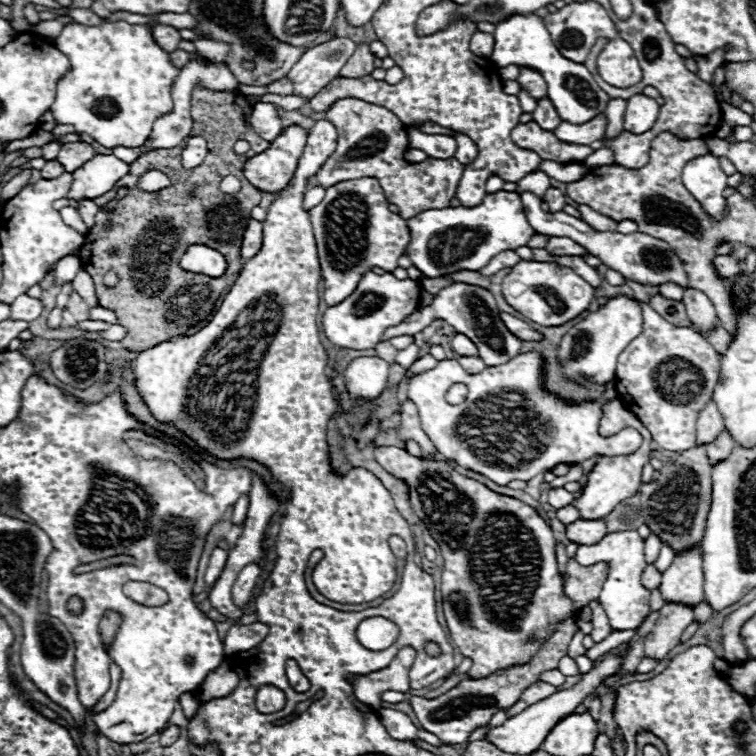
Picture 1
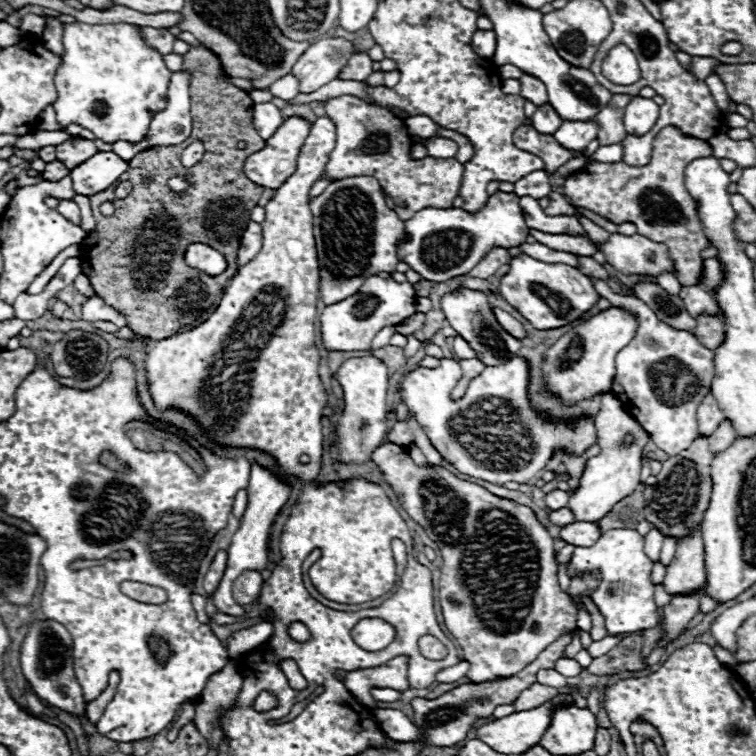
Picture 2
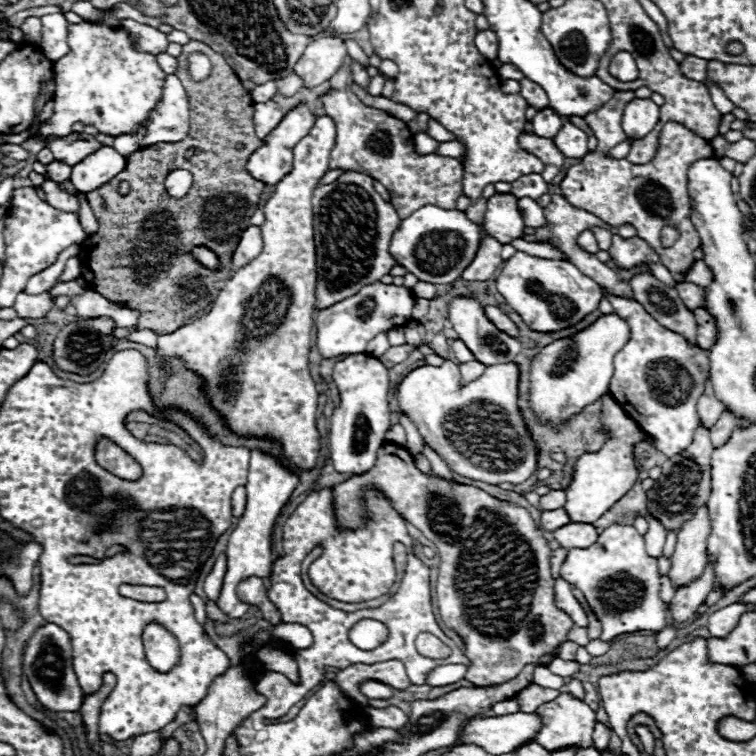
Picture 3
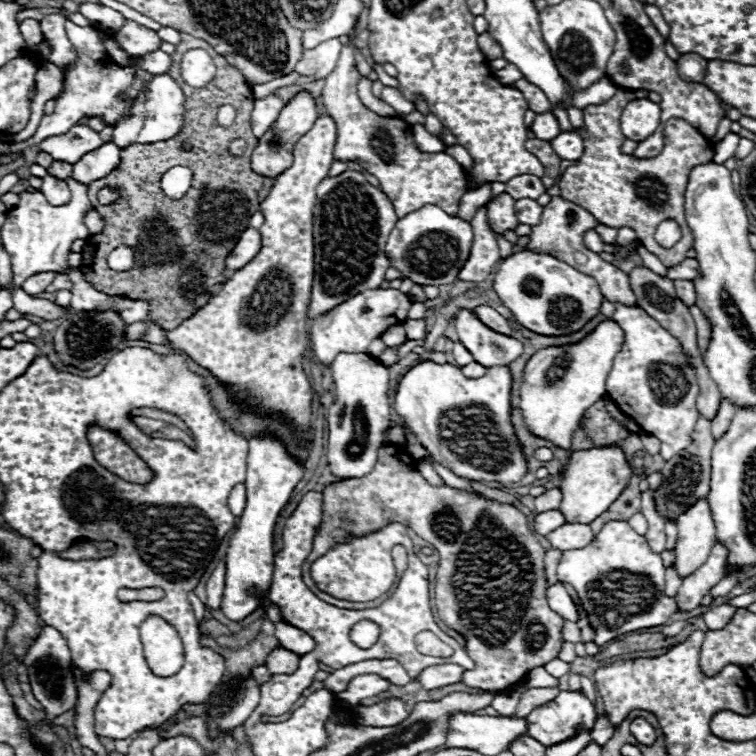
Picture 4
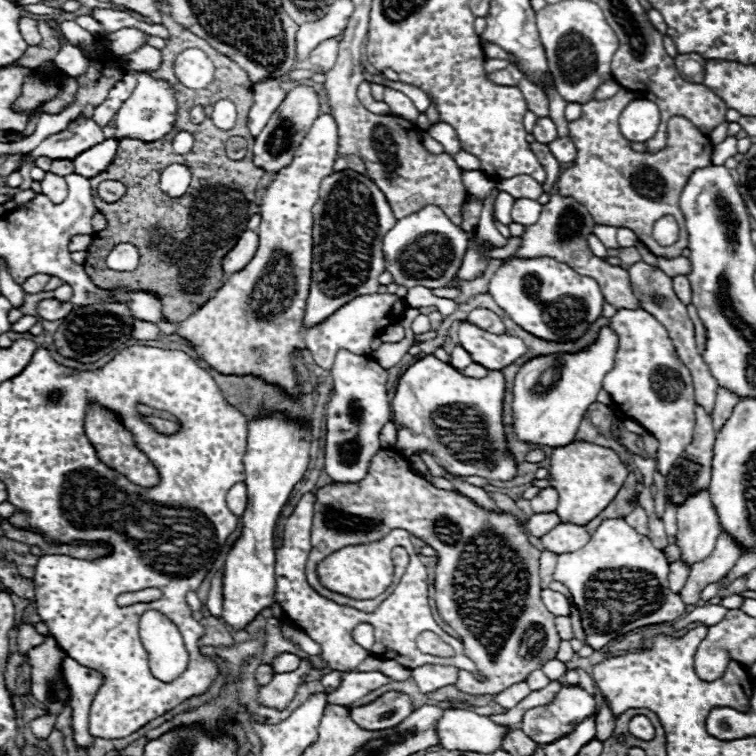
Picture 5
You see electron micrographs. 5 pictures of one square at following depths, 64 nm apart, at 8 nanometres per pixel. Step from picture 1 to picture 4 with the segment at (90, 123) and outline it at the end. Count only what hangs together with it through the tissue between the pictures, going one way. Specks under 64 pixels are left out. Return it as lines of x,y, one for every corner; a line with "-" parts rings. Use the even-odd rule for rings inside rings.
66,20
64,28
66,28
68,40
72,42
72,46
78,52
78,64
72,66
68,72
64,72
64,92
58,98
54,114
42,116
42,122
32,138
28,138
24,142
8,144
12,152
24,152
26,148
38,146
42,140
46,140
50,136
58,136
58,134
68,132
80,120
80,116
102,116
108,124
114,124
126,112
128,104
136,98
138,90
142,88
142,82
152,76
146,70
140,70
134,66
132,56
116,46
114,36
110,36
98,28
76,26
70,20
-
120,90
128,92
128,98
122,102
116,100
116,94

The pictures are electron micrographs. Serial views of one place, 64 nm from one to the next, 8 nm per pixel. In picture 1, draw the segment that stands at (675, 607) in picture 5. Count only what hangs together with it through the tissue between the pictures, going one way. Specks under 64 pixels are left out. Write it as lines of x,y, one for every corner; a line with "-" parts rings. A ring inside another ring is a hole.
622,530
606,534
598,544
592,546
578,546
574,560
582,566
606,562
608,564
608,578
602,586
598,602
608,616
612,630
636,630
640,628
650,612
650,590
642,586
642,572
648,566
644,560
644,538
638,536
636,530

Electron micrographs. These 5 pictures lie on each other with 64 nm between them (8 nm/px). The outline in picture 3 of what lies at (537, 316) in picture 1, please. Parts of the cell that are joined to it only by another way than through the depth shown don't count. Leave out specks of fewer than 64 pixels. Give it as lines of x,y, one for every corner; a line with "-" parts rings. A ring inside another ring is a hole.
516,252
514,258
504,262
496,288
504,296
506,304
520,314
524,324
536,332
560,332
576,326
594,312
604,298
602,288
570,262
536,258
526,252

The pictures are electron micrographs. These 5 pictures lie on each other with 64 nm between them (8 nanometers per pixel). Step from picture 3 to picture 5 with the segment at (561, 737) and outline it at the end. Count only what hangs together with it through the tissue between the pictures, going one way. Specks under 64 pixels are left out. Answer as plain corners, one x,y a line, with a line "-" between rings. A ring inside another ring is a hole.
564,686
550,704
524,712
520,730
534,742
548,744
568,734
578,722
594,712
596,702
592,694
580,686

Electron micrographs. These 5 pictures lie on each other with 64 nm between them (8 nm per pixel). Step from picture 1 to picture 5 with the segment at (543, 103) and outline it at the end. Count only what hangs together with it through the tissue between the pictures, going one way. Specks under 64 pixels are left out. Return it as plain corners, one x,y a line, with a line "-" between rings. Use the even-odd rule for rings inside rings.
546,116
542,120
536,120
536,126
534,126
534,138
540,142
540,144
550,144
552,140
558,138
558,132
556,132
556,124

